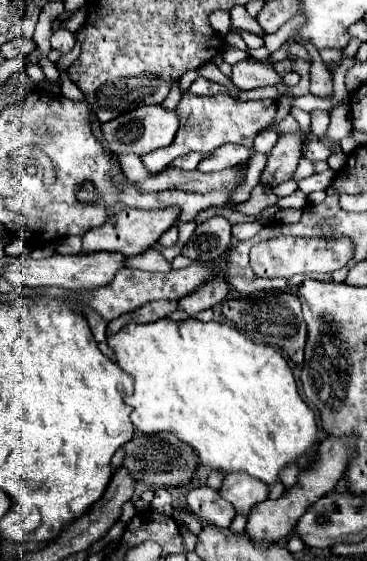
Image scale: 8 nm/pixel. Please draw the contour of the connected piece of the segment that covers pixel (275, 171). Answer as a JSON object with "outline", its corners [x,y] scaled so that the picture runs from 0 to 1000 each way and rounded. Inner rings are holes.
{"outline":[[[823,234],[763,241],[757,255],[736,269],[730,294],[725,294],[719,308],[714,308],[708,326],[730,330],[730,333],[747,333],[747,330],[757,330],[768,323],[785,323],[801,312],[801,305],[812,298],[812,287],[828,276],[823,266],[828,266]]]}

